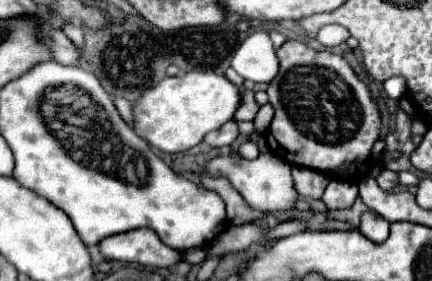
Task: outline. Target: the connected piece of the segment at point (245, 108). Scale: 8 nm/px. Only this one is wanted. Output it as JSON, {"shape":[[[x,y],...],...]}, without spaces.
{"shape":[[[241,88],[241,104],[239,104],[239,110],[235,112],[235,118],[237,120],[253,120],[257,110],[259,110],[259,106],[253,98],[253,92],[247,88]]]}

